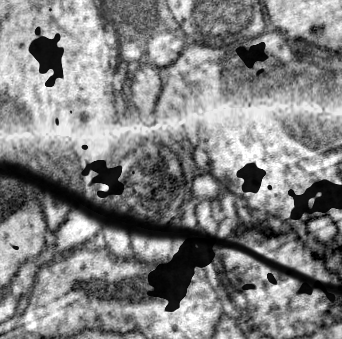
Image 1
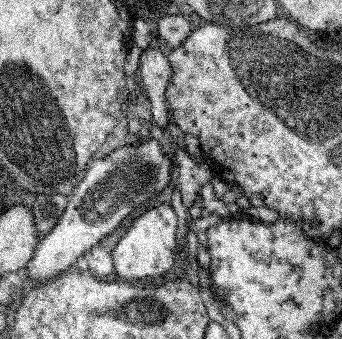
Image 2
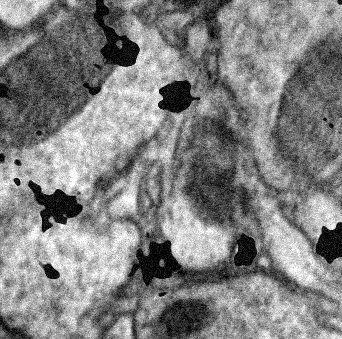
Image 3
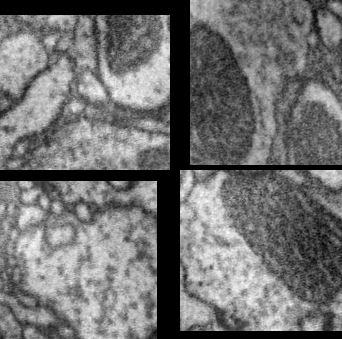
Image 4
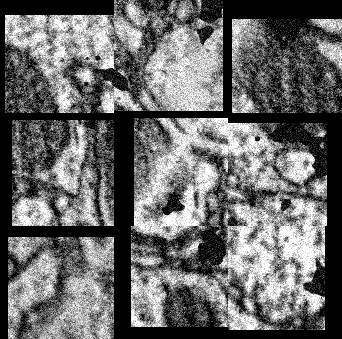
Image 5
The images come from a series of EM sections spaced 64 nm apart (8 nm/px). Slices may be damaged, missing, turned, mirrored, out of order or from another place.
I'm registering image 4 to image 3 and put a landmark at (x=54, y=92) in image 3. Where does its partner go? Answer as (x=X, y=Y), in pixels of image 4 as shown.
(x=296, y=253)

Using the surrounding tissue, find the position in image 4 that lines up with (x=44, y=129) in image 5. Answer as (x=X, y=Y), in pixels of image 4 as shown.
(x=226, y=110)

